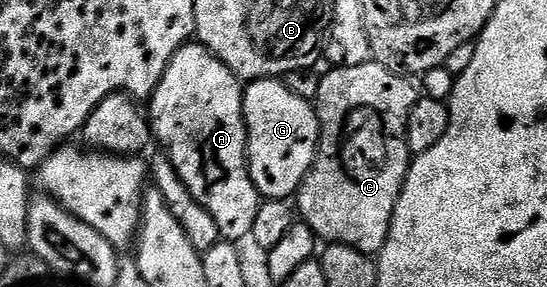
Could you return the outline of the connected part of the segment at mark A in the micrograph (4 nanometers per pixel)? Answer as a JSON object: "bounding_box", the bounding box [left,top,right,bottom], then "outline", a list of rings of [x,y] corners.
{"bounding_box":[149,41,261,244],"outline":[[[188,41],[177,49],[177,53],[173,53],[149,100],[152,136],[163,146],[160,148],[170,157],[181,181],[185,181],[185,189],[189,189],[196,201],[209,209],[209,217],[217,221],[220,240],[234,244],[250,236],[261,202],[259,191],[253,185],[247,168],[247,122],[243,120],[243,93],[240,80],[208,47],[198,41]]]}

